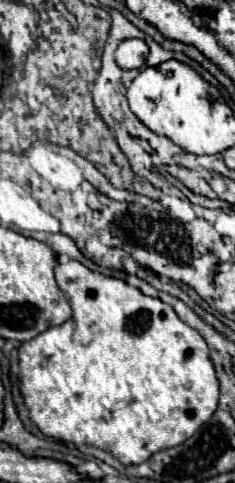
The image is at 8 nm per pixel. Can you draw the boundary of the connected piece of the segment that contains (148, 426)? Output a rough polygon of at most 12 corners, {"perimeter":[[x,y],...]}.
{"perimeter":[[64,255],[18,349],[46,437],[140,465],[218,407],[200,333]]}

